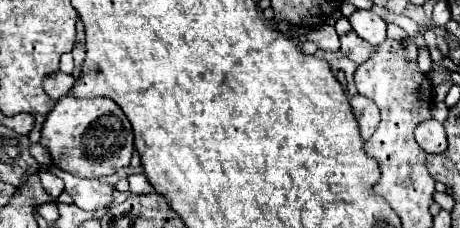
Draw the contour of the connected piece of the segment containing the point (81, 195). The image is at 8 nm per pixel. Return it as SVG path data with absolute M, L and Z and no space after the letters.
M50 165L48 170L58 175L64 185L66 185L66 193L74 199L74 205L84 209L84 211L94 211L94 209L102 209L108 207L112 201L112 187L102 183L102 181L92 181L92 179L82 179L82 177L74 177L70 173L60 171L55 165Z

